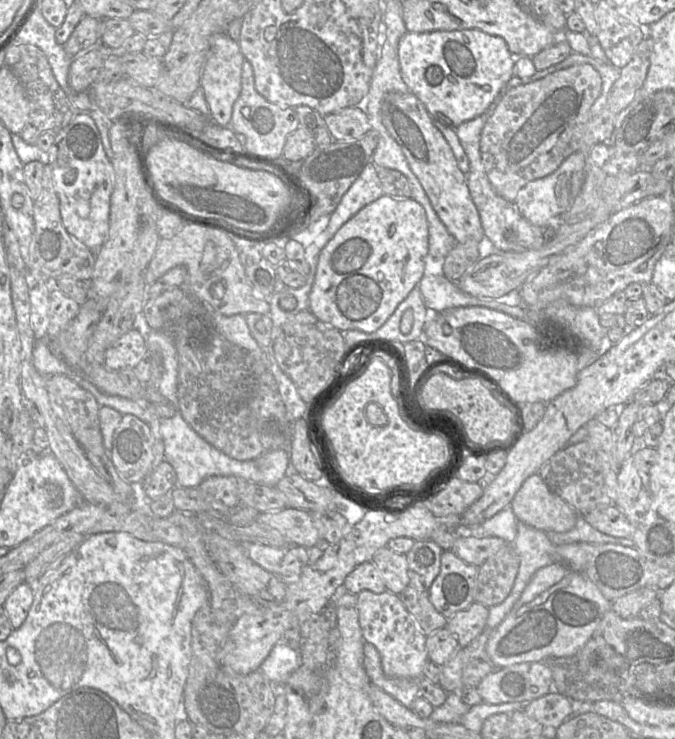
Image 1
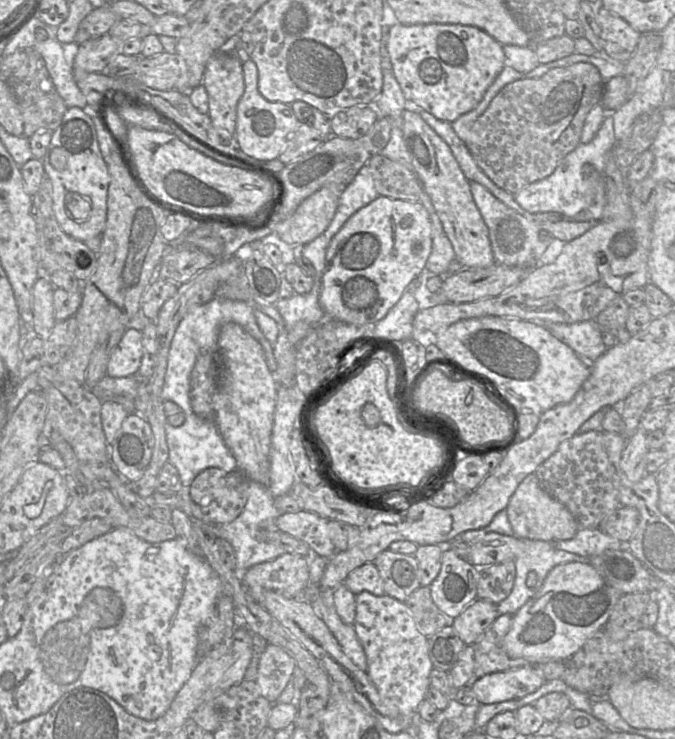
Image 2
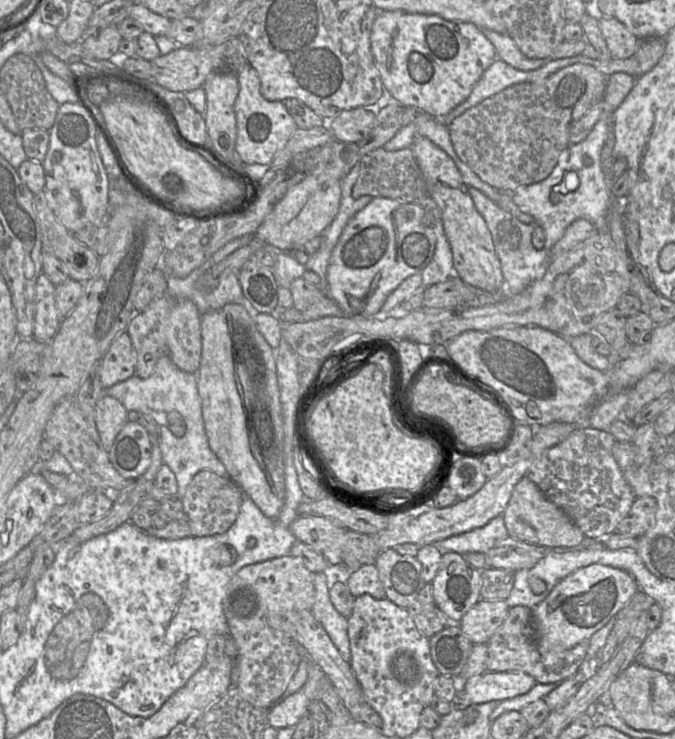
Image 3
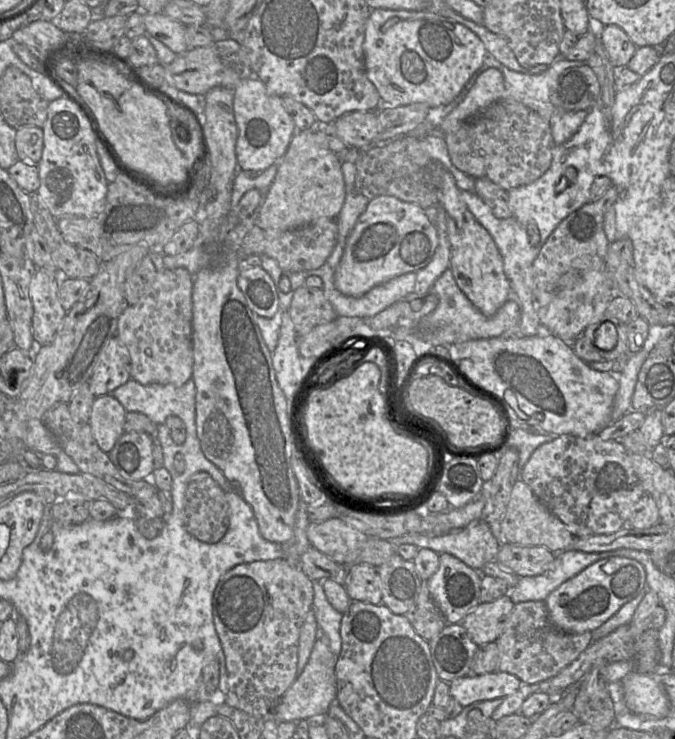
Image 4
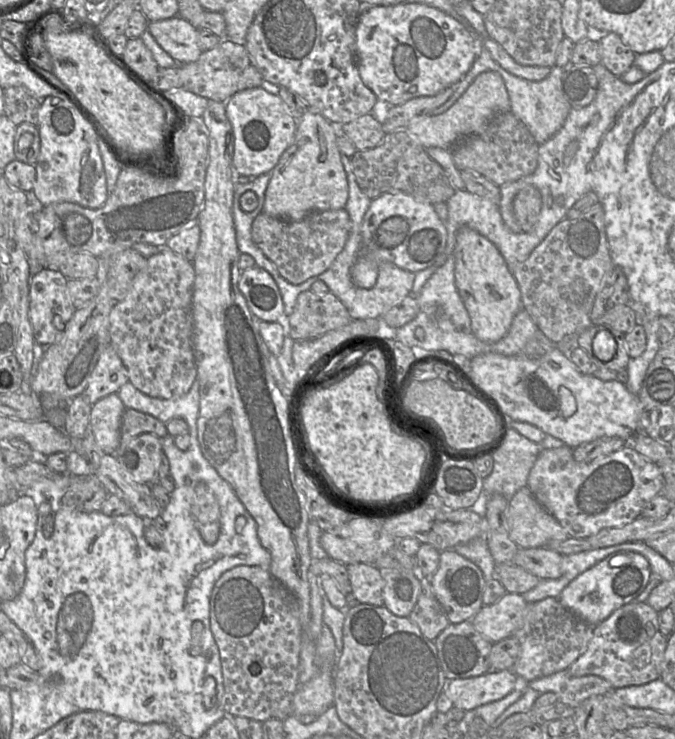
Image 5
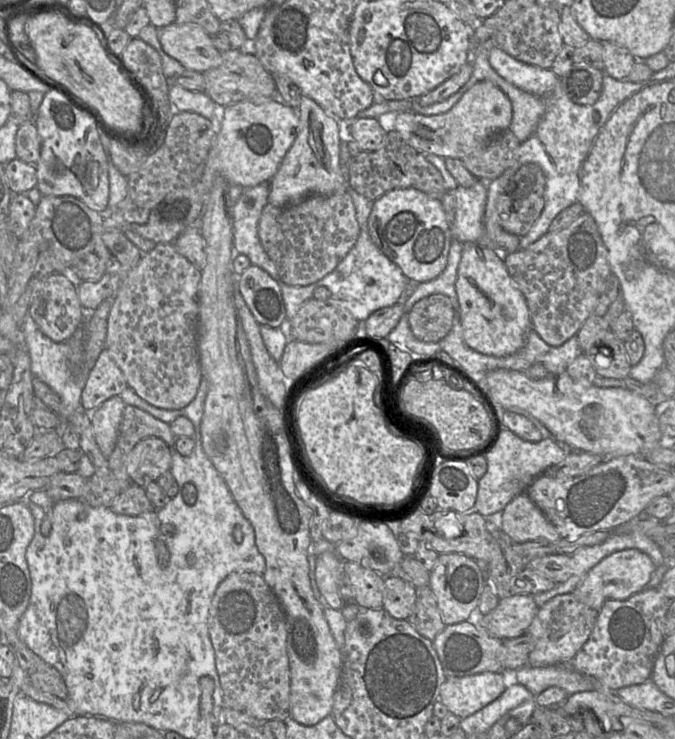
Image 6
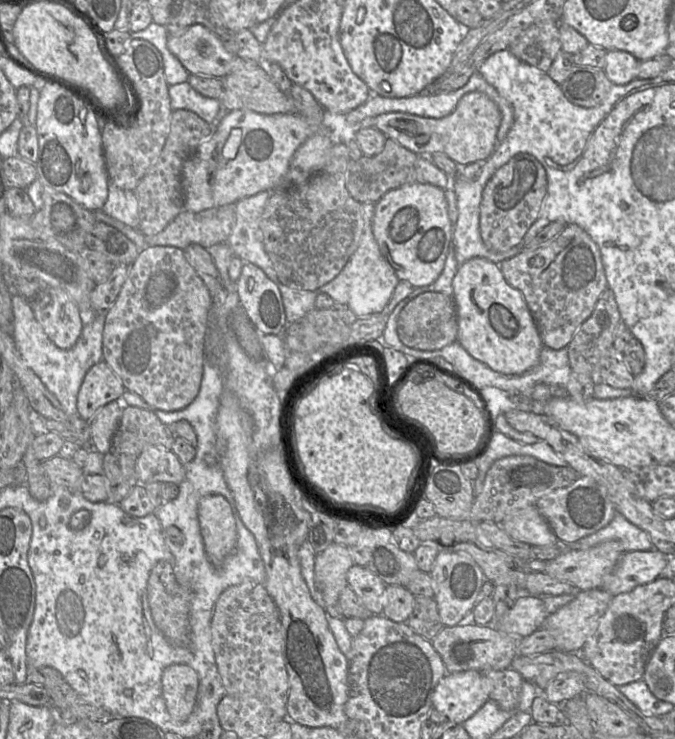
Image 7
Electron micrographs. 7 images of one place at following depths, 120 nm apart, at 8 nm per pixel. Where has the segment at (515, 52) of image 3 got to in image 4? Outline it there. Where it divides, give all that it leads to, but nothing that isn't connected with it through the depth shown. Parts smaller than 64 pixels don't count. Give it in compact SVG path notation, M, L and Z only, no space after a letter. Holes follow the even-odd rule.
M465 18L465 26L481 39L487 53L492 55L507 68L513 71L533 75L540 74L547 70L549 65L546 64L538 64L532 67L521 66L507 41L503 37L488 30L483 24L477 24Z

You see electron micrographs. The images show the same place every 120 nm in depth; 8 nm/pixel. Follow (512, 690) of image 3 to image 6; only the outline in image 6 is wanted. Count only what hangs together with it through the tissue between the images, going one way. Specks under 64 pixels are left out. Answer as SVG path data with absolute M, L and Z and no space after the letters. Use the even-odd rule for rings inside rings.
M503 672L448 677L441 687L439 700L450 713L463 719L497 699L509 681L509 675Z

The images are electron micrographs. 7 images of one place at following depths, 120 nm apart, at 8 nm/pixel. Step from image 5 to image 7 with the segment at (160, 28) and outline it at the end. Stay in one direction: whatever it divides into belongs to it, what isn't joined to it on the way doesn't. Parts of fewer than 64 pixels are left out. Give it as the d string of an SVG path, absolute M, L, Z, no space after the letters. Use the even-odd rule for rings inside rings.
M202 24L191 25L178 35L169 35L167 47L190 74L223 78L236 58L224 48L219 36Z

